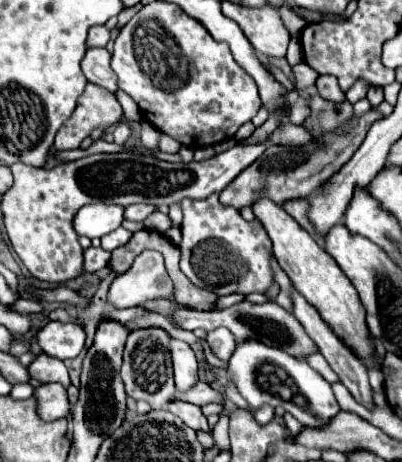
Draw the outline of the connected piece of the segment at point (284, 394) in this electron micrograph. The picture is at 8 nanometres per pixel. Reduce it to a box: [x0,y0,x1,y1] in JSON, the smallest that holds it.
[227,339,341,427]

